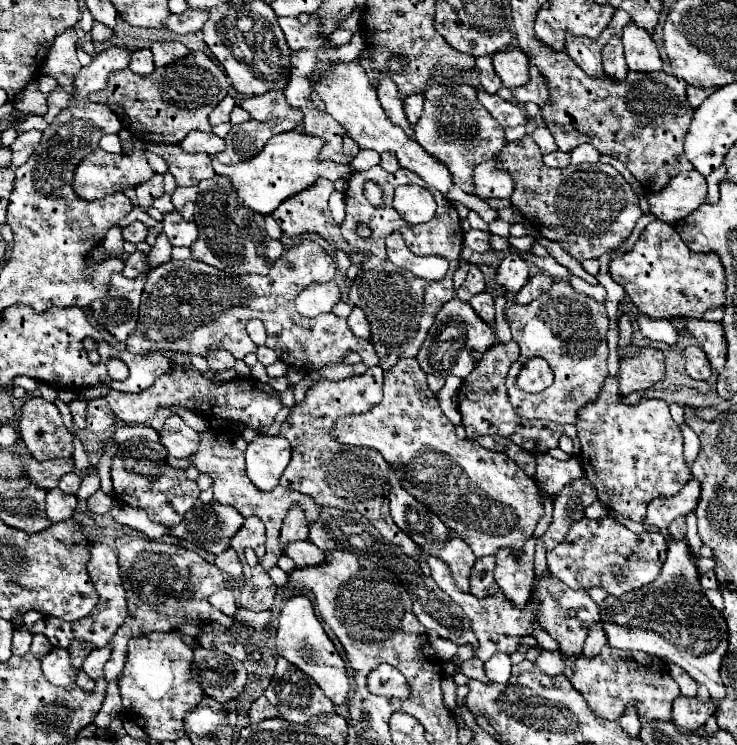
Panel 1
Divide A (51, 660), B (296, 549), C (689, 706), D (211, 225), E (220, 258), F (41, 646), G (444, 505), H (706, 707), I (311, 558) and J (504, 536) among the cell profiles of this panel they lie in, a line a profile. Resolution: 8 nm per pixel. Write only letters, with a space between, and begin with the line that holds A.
A
B I
C H
D E
F
G J

